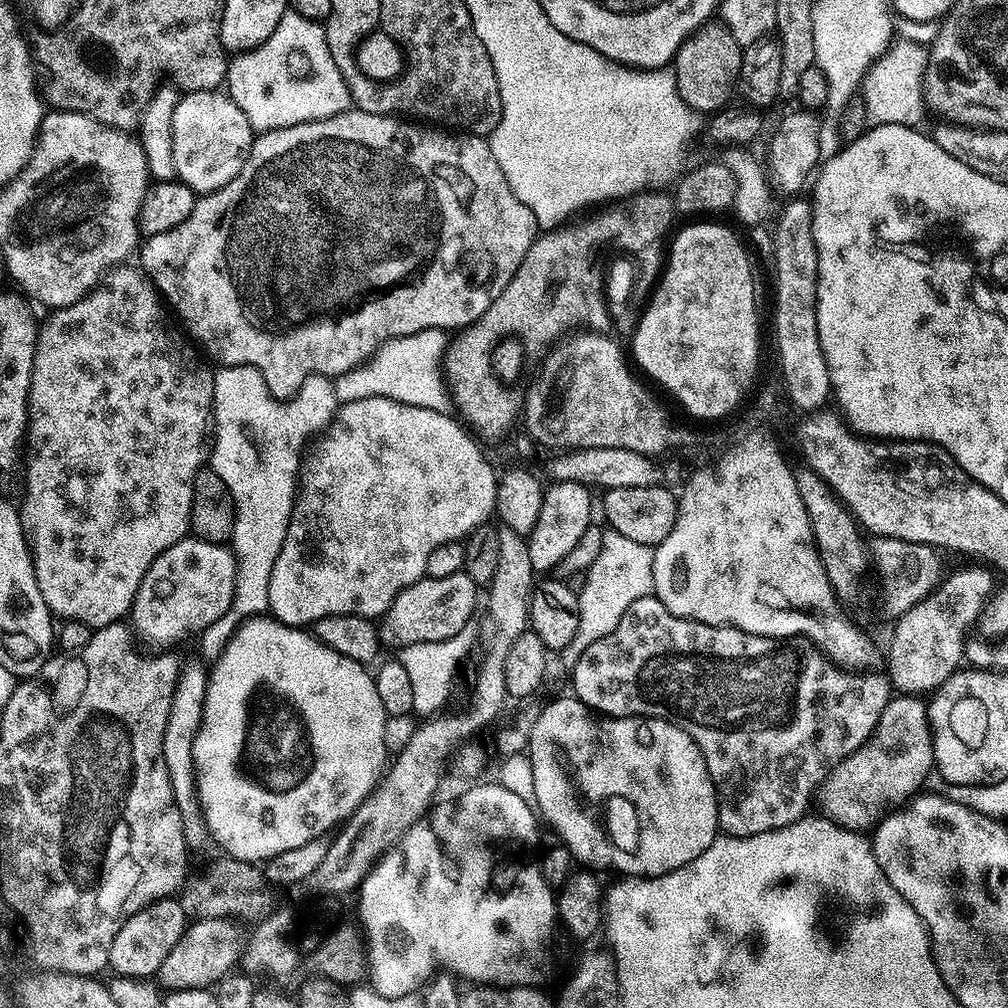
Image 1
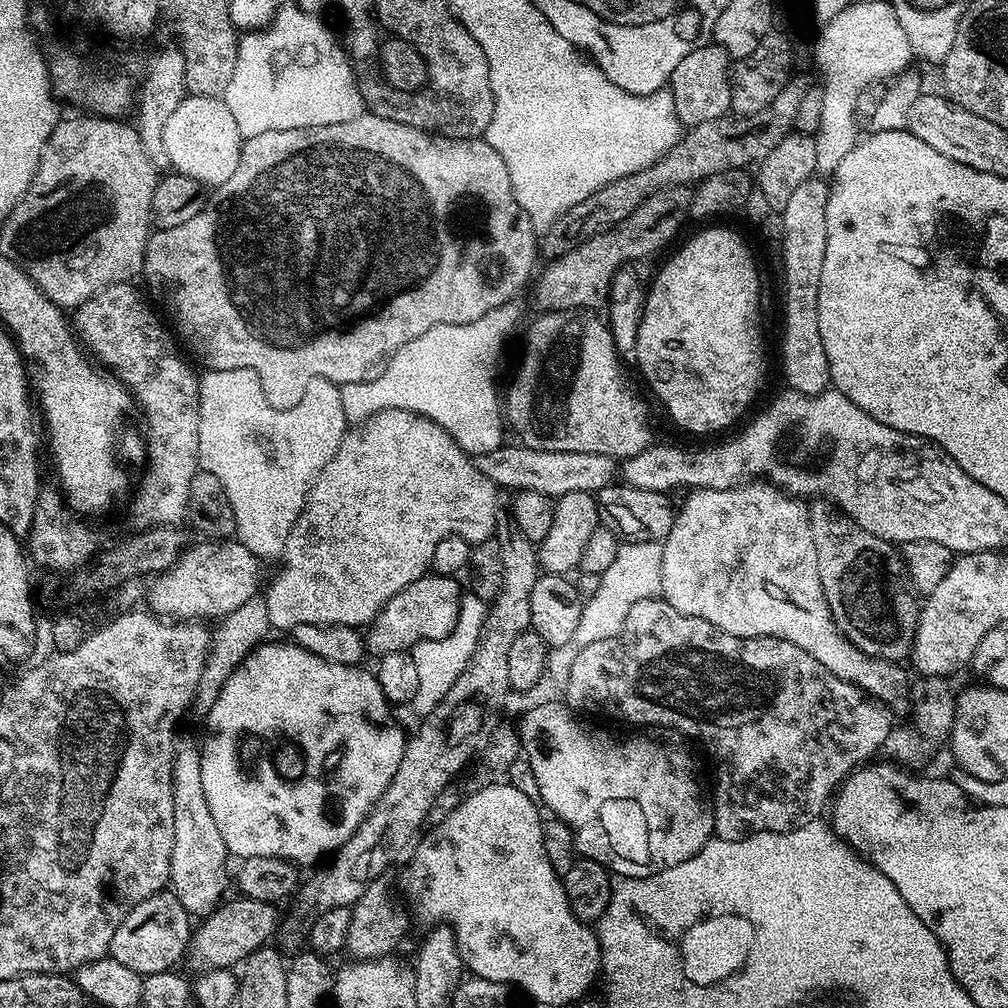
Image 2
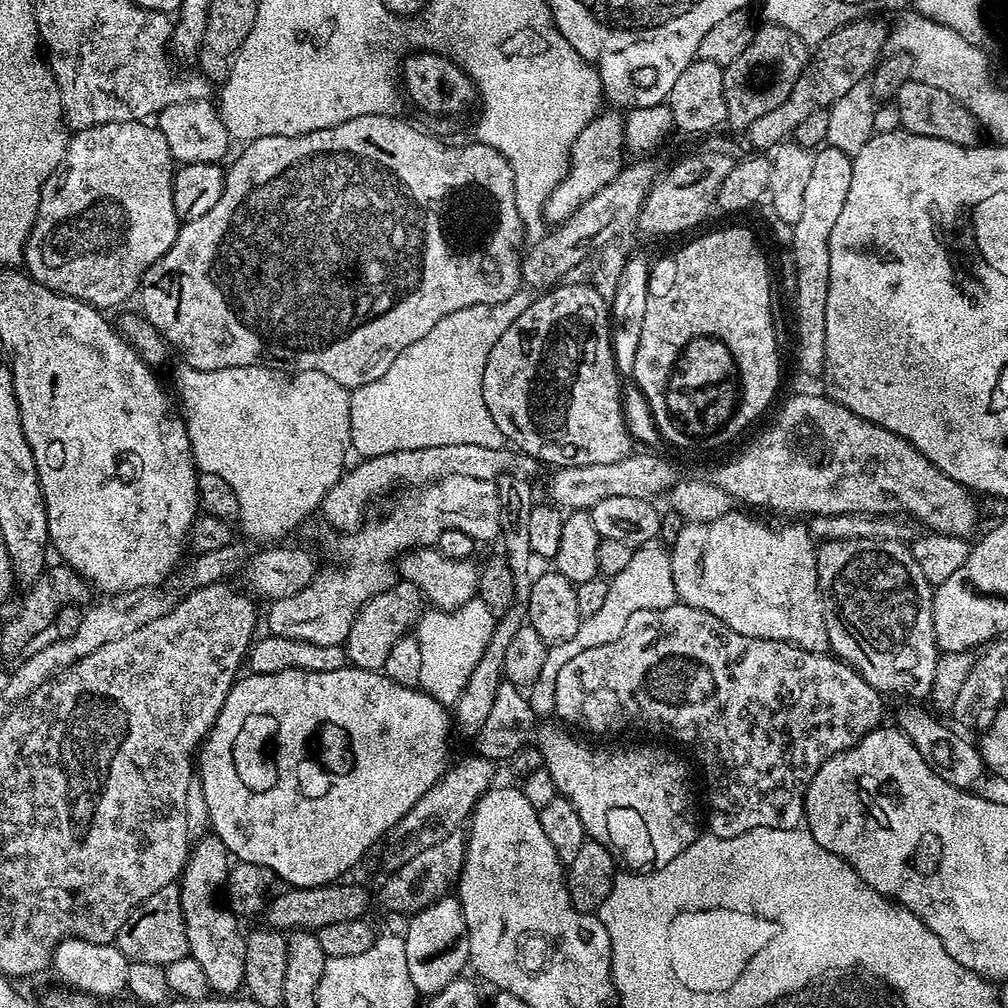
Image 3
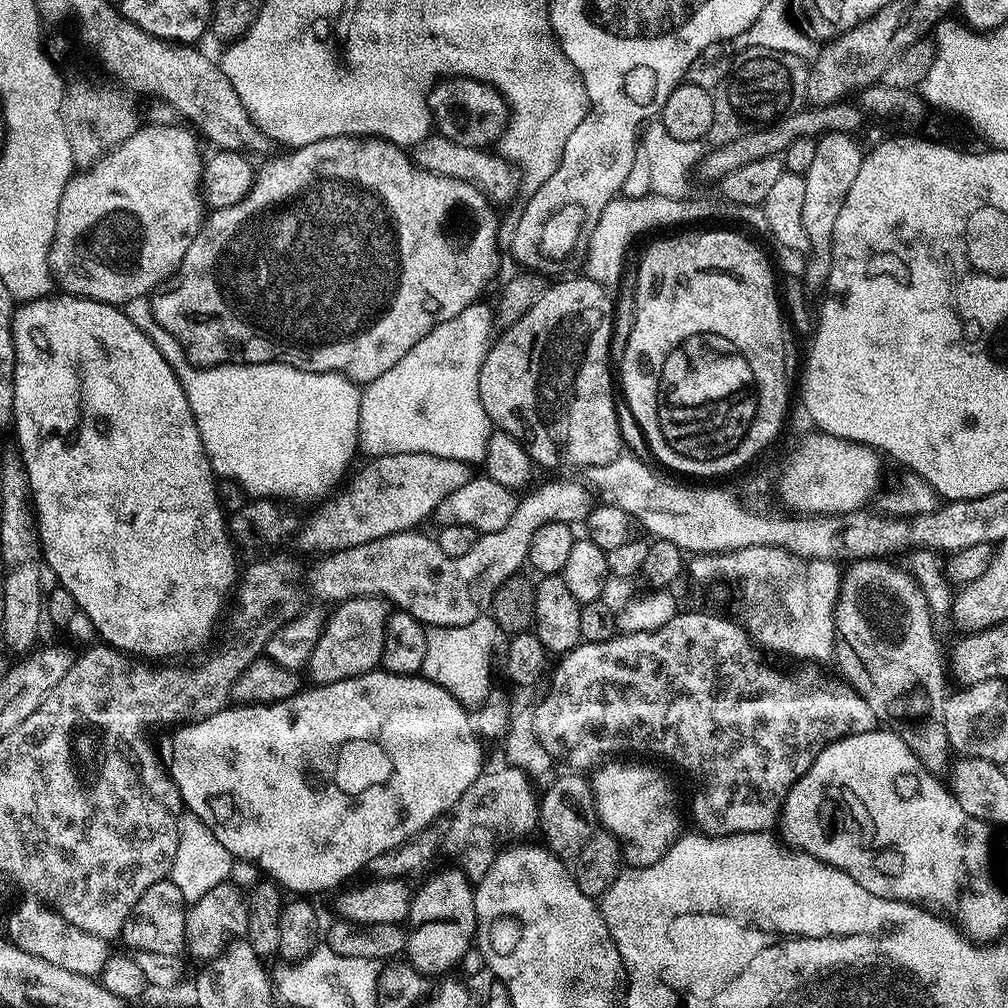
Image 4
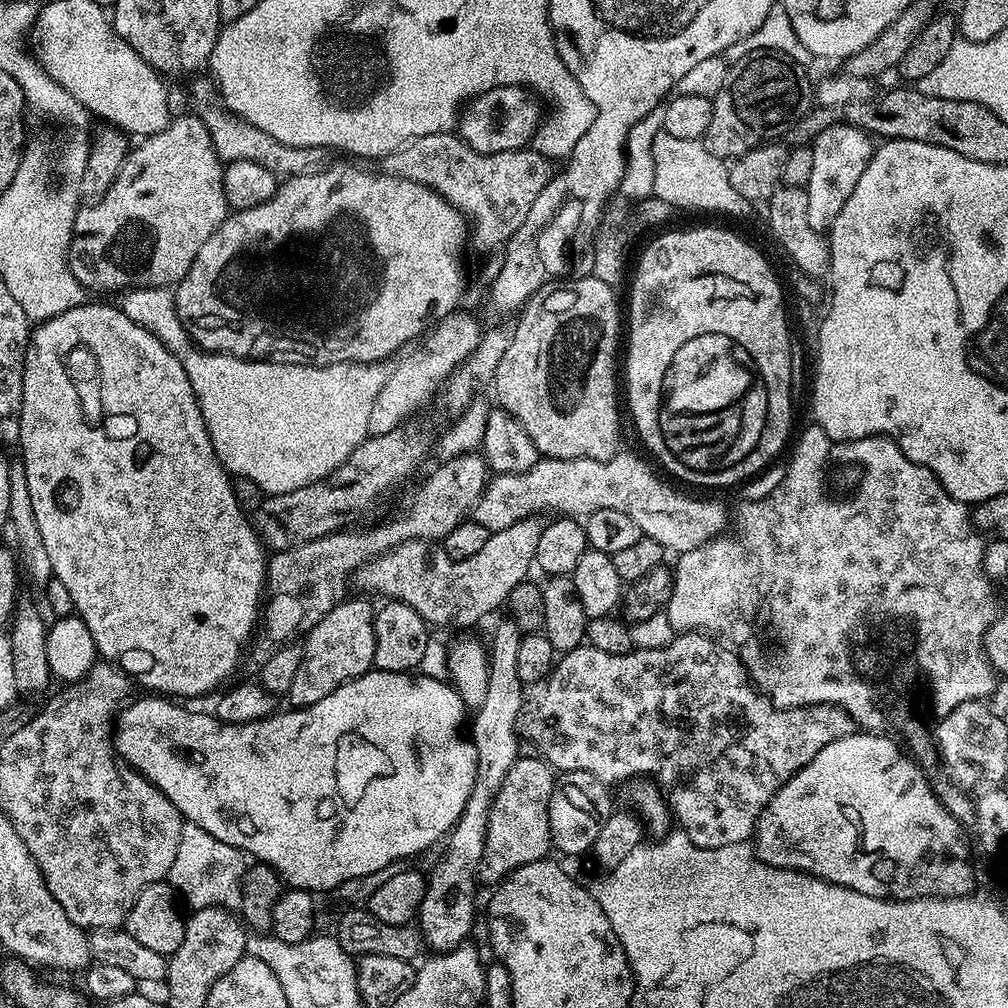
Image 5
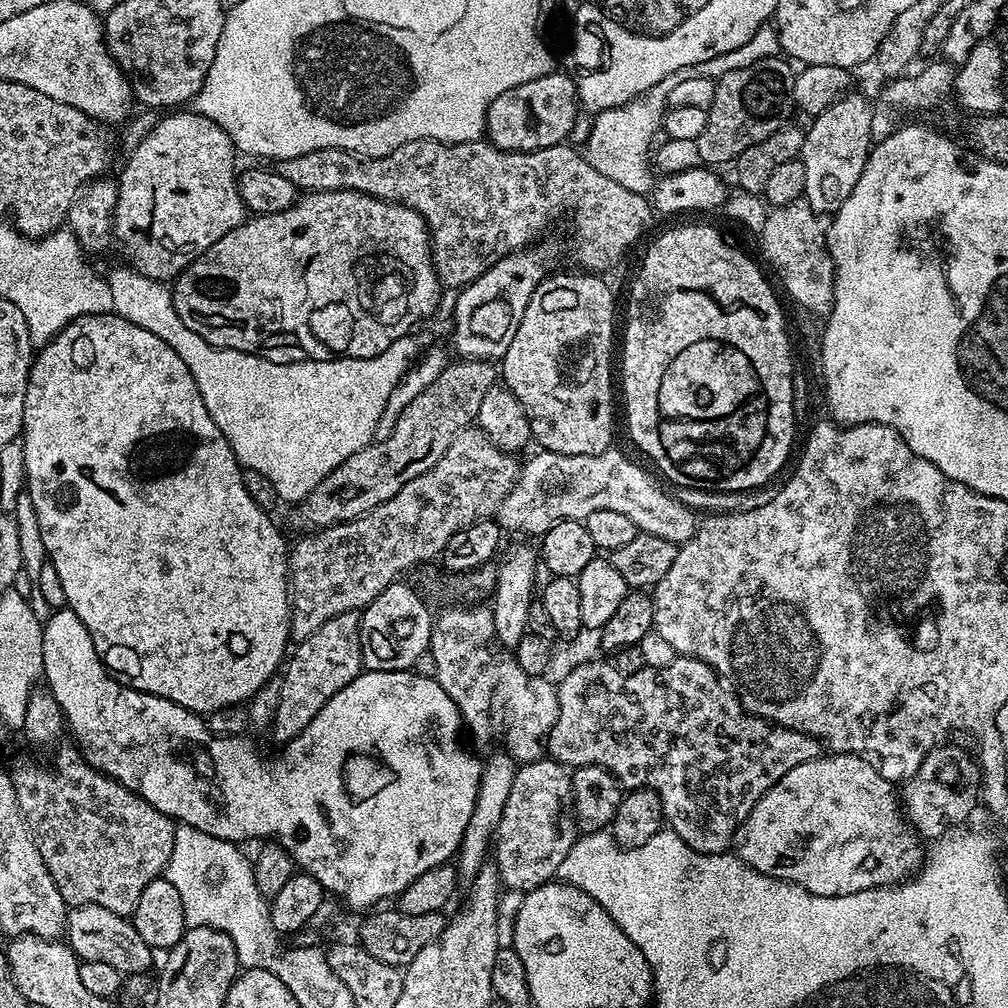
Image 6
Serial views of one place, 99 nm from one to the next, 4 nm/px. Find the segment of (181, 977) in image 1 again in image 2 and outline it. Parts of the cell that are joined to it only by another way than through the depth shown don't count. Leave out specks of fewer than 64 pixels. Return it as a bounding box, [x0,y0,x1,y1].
[186,898,282,973]

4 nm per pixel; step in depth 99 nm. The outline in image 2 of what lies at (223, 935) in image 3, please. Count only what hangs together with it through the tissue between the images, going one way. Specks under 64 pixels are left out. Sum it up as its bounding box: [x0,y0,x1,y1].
[170,735,230,918]

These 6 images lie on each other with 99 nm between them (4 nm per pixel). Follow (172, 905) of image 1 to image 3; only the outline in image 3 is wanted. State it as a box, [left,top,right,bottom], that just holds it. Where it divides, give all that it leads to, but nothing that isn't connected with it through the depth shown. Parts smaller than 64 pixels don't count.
[114,884,189,966]

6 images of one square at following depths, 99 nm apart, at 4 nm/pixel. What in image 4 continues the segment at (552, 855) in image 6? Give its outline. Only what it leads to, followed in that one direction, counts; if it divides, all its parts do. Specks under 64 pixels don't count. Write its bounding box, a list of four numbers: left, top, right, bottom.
[446,766,538,882]

